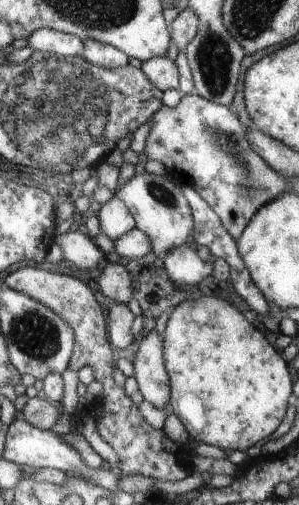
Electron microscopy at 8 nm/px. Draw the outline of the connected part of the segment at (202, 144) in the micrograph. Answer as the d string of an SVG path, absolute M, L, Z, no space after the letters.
M193 92L181 93L181 99L175 107L162 104L162 107L151 115L149 124L151 124L151 131L144 147L148 159L163 163L169 177L193 186L209 207L217 213L223 227L234 240L242 236L243 229L250 223L251 217L263 205L269 204L273 197L281 195L283 175L279 175L279 172L268 162L263 161L259 153L255 153L251 141L247 139L245 127L239 123L235 113L231 113L227 107L214 101L207 101Z

